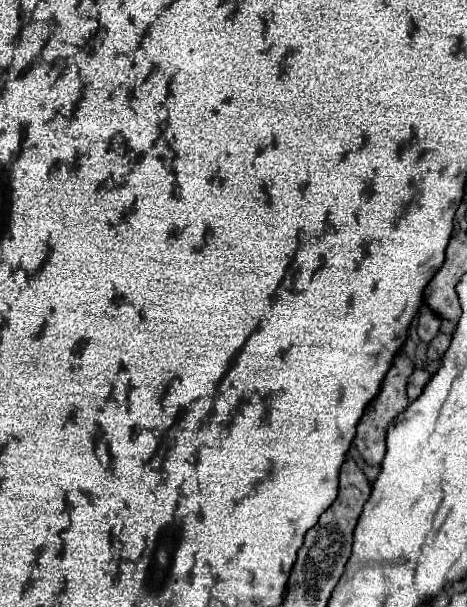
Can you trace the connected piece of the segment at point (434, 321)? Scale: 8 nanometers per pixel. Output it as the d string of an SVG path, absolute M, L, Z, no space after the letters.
M422 307L418 315L418 337L424 343L430 343L438 335L438 331L440 331L440 317L428 307Z

